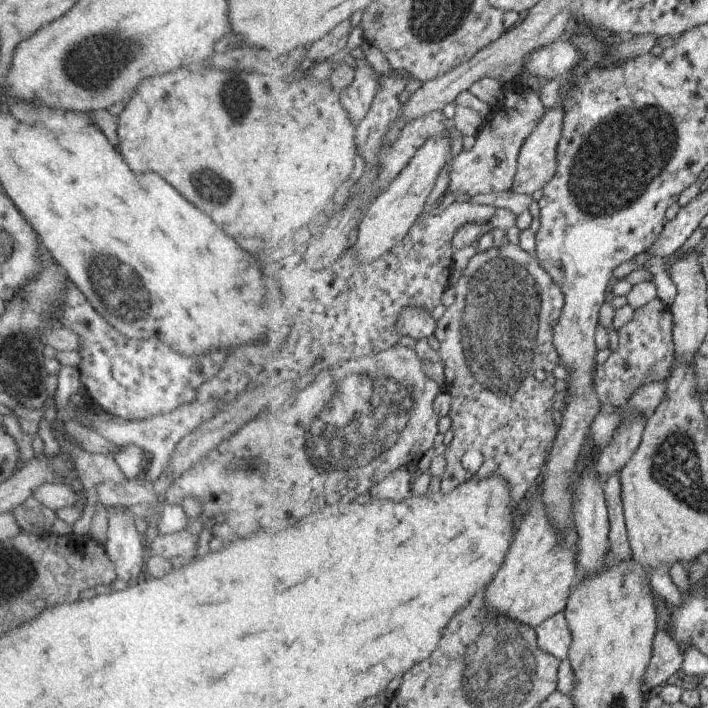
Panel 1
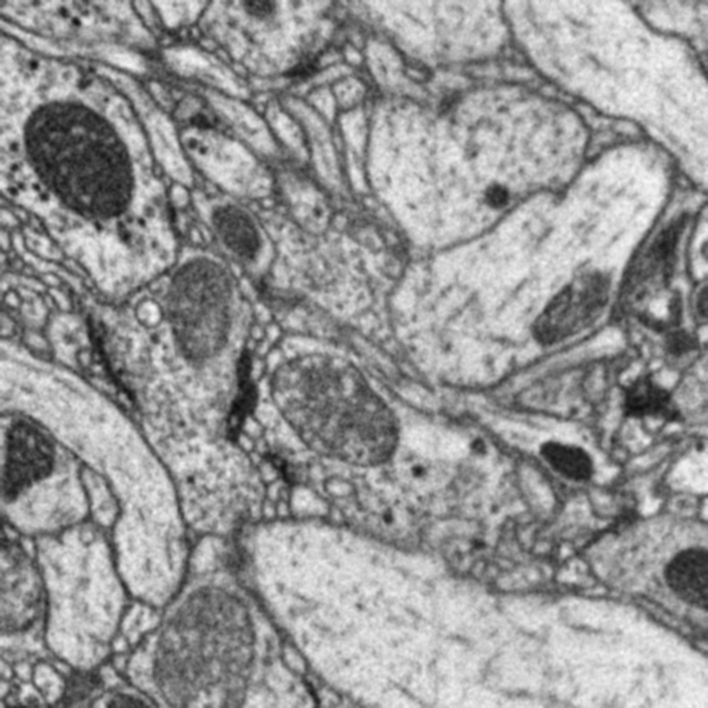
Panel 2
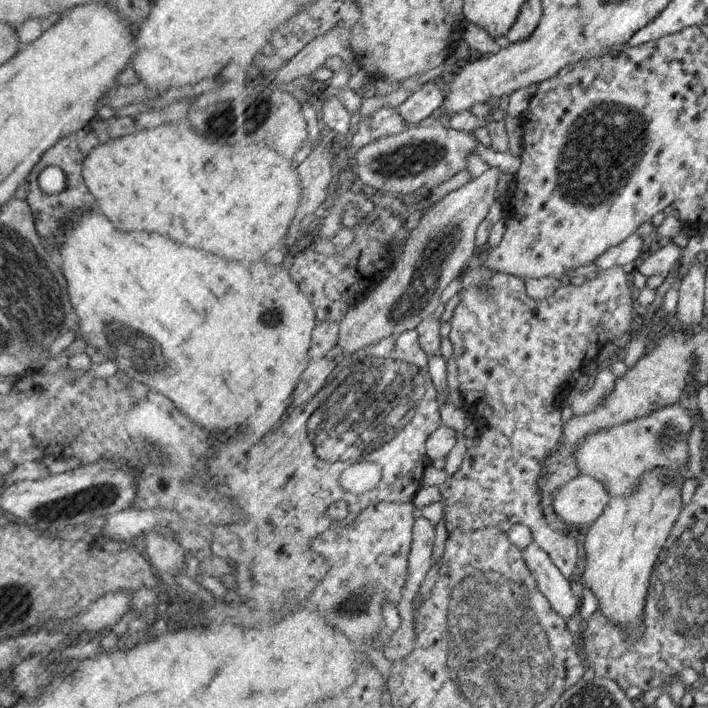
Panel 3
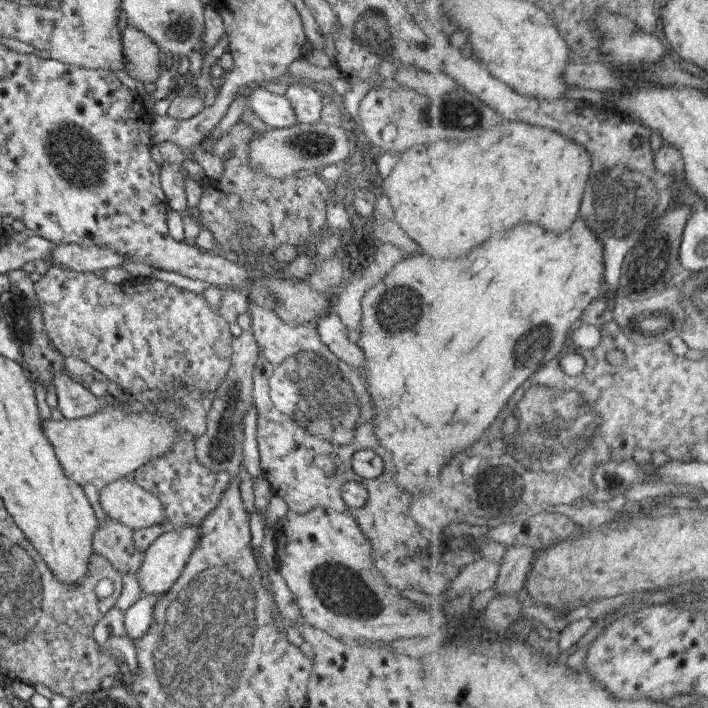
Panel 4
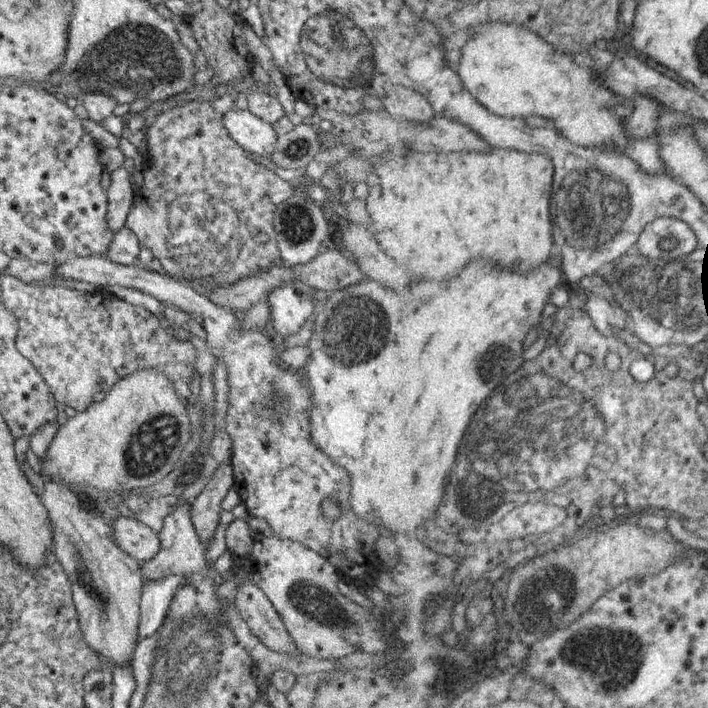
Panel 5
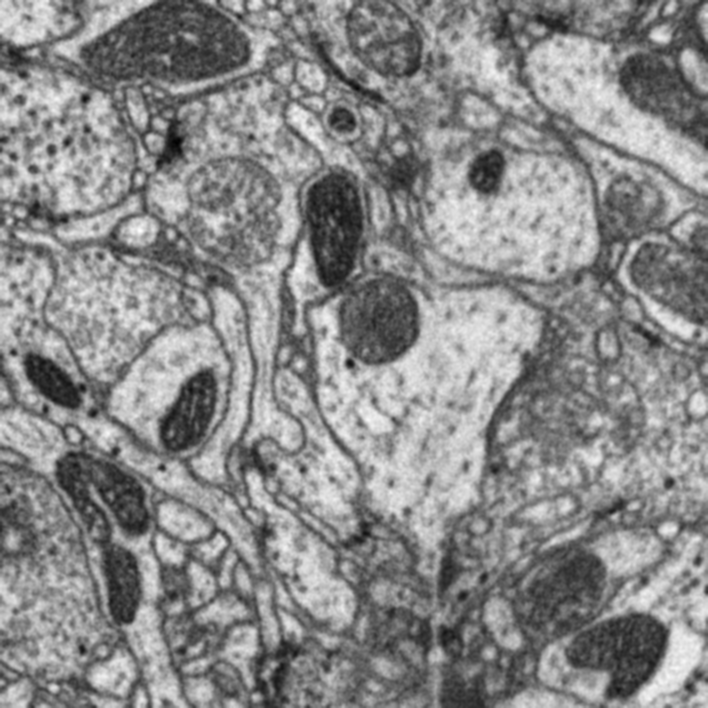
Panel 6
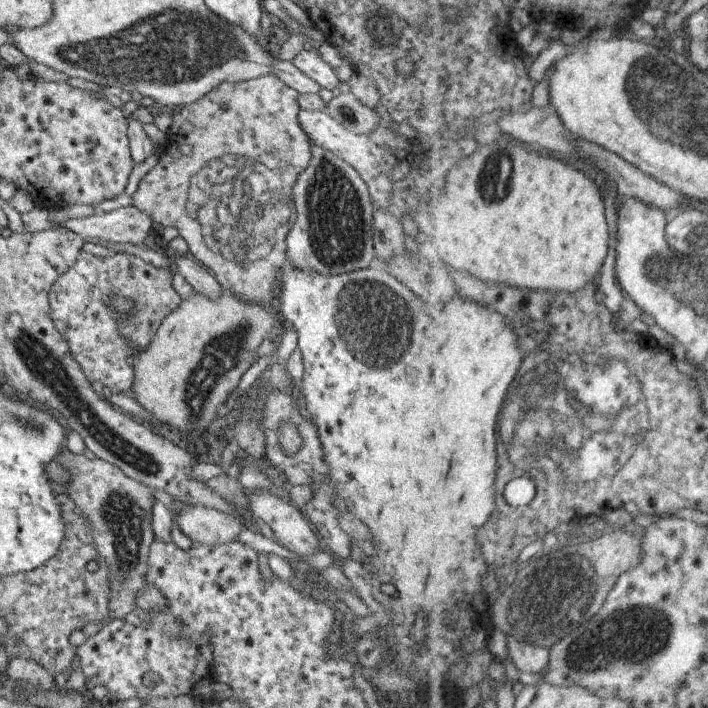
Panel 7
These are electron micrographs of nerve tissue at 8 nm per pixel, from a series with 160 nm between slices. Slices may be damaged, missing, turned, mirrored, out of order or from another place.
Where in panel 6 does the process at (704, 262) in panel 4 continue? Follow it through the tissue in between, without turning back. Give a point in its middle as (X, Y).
(696, 231)

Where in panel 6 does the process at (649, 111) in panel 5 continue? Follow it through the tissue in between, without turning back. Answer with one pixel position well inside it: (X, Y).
(695, 69)

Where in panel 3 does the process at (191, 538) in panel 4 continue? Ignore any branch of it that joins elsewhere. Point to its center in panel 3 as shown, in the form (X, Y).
(554, 584)

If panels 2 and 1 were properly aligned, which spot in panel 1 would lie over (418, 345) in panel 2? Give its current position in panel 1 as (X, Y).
(289, 345)

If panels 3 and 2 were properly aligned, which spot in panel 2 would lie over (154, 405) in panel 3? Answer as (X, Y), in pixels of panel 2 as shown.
(535, 387)

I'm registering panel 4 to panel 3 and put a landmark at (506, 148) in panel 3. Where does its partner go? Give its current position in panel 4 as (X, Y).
(170, 149)

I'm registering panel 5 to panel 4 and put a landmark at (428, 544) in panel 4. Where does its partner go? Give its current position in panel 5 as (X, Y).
(405, 556)

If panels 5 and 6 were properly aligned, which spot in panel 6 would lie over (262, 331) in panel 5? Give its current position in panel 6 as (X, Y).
(294, 313)

